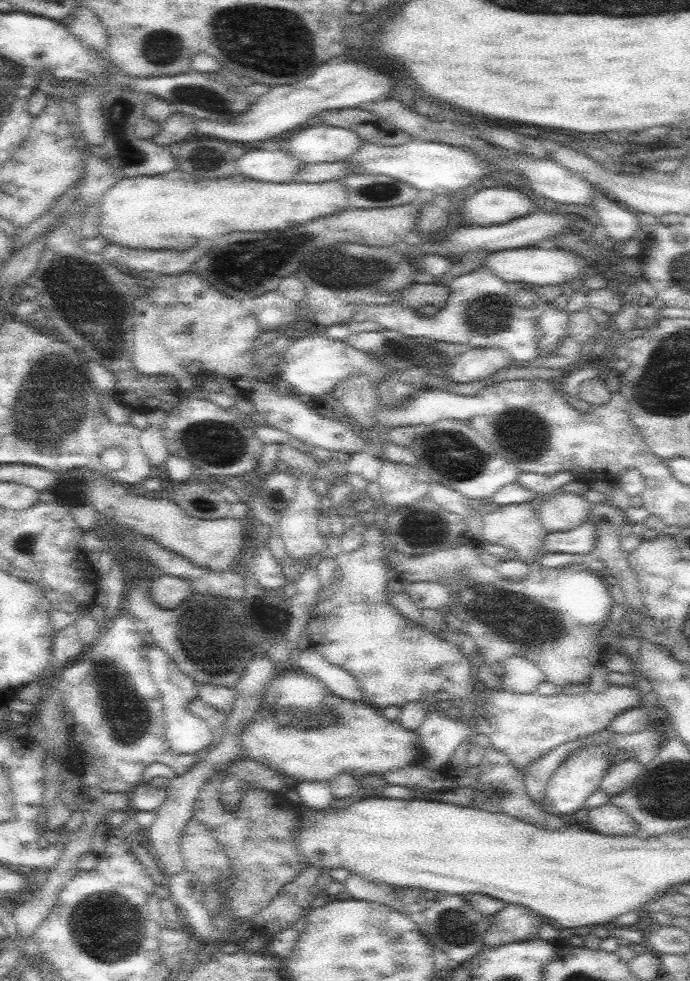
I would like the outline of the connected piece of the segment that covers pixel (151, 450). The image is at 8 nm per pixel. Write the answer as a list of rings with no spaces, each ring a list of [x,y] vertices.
[[[156,409],[149,413],[150,426],[141,431],[139,444],[145,456],[150,458],[152,467],[157,470],[163,469],[171,453],[168,451],[161,428],[165,422],[167,412]]]

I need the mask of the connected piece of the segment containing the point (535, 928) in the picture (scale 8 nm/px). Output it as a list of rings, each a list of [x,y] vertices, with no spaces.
[[[506,903],[499,914],[490,918],[485,947],[504,946],[539,936],[542,917],[520,904]]]

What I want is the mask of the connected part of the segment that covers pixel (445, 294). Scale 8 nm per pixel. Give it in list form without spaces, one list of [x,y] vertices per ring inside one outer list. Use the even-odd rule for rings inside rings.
[[[412,283],[400,293],[400,304],[420,310],[422,306],[431,304],[438,310],[446,305],[450,297],[450,286],[439,283]]]

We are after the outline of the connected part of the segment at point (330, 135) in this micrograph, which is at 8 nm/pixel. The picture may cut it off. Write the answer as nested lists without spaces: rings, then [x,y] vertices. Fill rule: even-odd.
[[[314,126],[287,136],[292,138],[281,143],[302,164],[345,161],[364,141],[357,132],[336,126]]]

